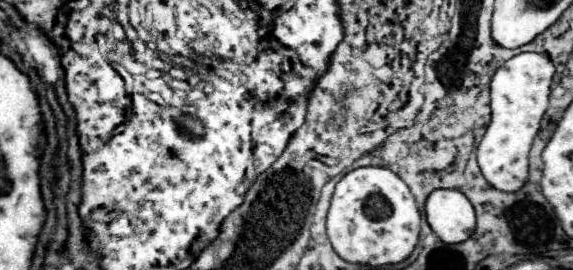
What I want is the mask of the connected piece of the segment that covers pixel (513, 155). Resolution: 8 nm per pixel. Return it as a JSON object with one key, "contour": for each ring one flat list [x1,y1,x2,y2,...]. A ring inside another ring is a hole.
{"contour":[[520,53,506,61,492,77,492,121,478,145,478,165,486,181,500,191,518,191,528,179,528,151,548,109,554,65,548,55]]}

